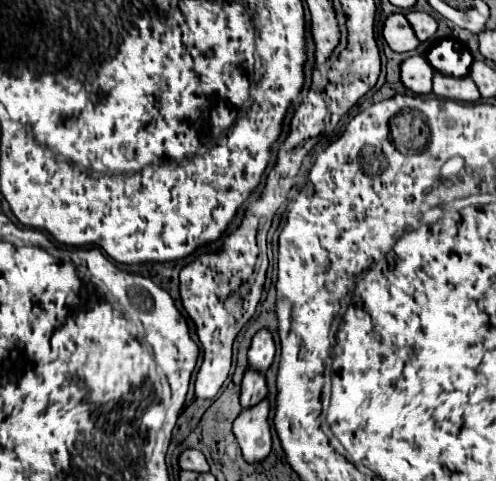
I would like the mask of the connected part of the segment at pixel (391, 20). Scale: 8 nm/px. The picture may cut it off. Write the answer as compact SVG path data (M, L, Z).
M394 13L384 23L384 39L396 53L408 53L414 51L420 41L414 35L414 29L410 27L408 19L402 13Z

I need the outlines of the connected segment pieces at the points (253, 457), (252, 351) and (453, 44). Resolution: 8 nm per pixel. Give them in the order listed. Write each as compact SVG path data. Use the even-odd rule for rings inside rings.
M260 401L252 409L244 409L234 421L234 437L248 463L262 463L270 455L268 401Z
M260 329L254 335L252 345L248 349L248 365L250 365L250 369L260 371L260 373L266 373L268 367L272 365L274 351L276 351L276 347L274 347L272 333L268 329Z
M445 38L425 55L433 69L454 77L468 74L474 59L468 48L455 38Z

